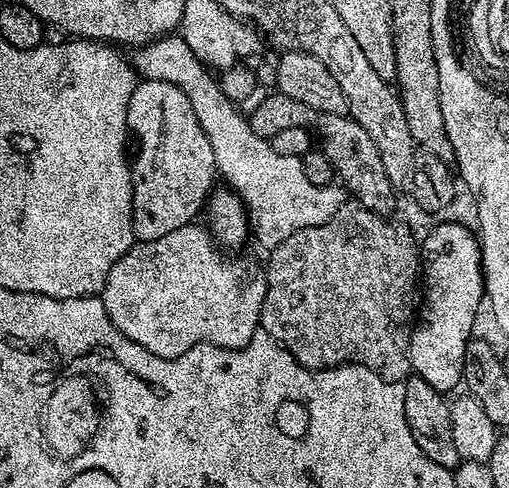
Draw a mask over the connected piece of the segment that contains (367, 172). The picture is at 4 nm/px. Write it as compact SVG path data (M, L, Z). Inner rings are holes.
M270 91L256 104L246 107L241 113L249 129L263 139L272 140L281 130L293 127L311 128L319 119L321 146L328 160L333 163L338 179L347 186L350 195L367 204L389 204L397 197L395 186L385 172L379 150L371 135L354 118L347 114L318 112L303 104L296 96Z

